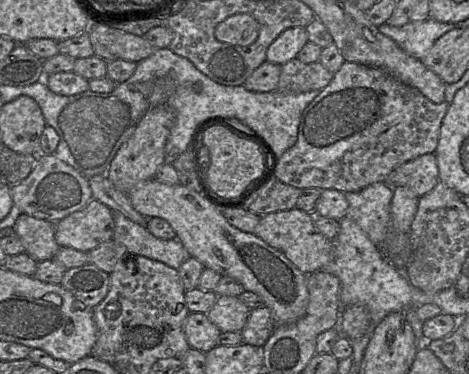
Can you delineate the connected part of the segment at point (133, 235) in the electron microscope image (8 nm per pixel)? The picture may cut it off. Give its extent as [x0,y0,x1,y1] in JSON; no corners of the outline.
[113,211,191,270]

